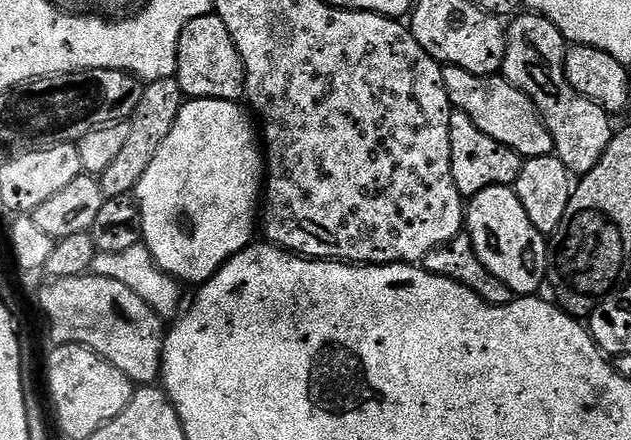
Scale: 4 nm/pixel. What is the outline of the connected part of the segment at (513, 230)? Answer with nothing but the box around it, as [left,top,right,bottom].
[465,186,551,296]

